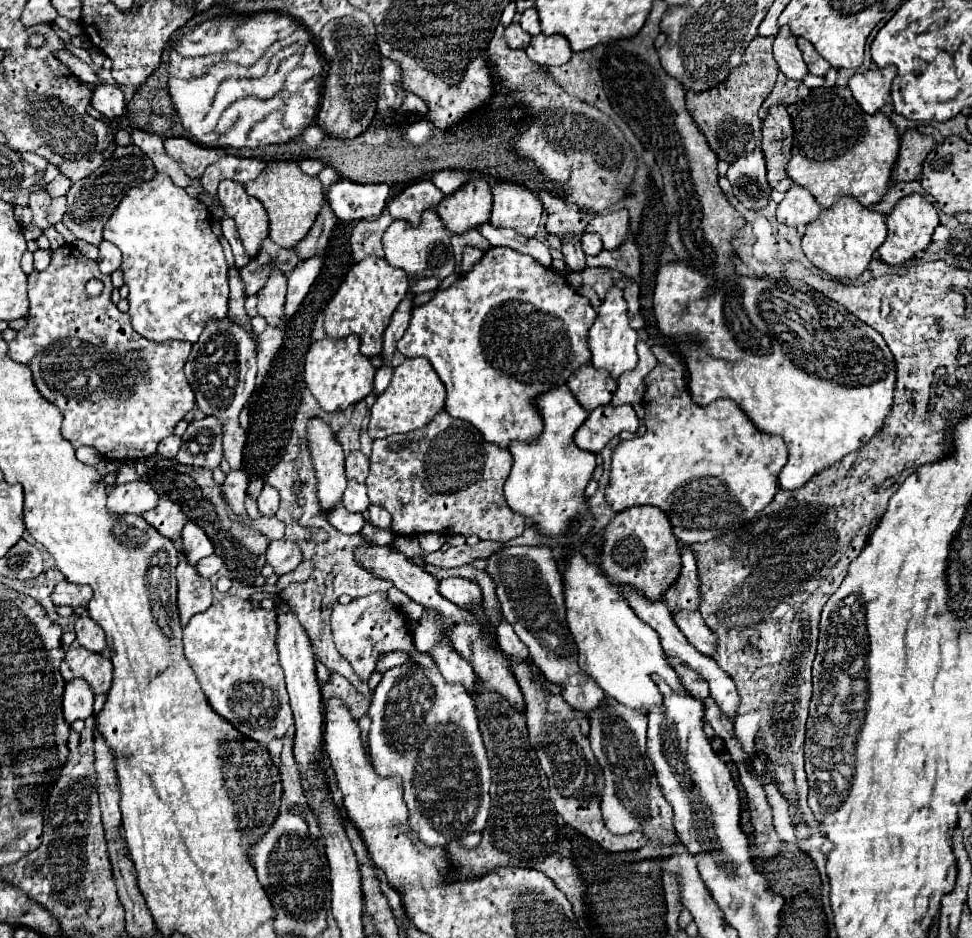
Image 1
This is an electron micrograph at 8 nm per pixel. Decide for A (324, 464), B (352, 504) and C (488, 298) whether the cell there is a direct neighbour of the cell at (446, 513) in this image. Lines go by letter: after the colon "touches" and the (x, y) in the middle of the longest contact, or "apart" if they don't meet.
A: apart
B: touches (367, 493)
C: touches (475, 428)

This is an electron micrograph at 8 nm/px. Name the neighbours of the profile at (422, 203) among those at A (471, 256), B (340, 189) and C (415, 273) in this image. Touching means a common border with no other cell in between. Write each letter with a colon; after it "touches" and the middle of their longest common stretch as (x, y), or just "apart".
A: apart
B: touches (391, 199)
C: touches (419, 221)

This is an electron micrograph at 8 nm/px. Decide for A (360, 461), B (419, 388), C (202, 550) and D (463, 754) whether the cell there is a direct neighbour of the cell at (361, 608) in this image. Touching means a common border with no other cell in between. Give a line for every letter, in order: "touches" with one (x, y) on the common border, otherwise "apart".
A: apart
B: apart
C: apart
D: touches (422, 666)

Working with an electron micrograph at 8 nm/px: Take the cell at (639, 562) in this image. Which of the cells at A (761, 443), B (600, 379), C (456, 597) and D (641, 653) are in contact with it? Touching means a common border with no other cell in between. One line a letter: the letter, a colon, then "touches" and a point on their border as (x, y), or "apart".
A: touches (663, 512)
B: apart
C: apart
D: touches (607, 579)

